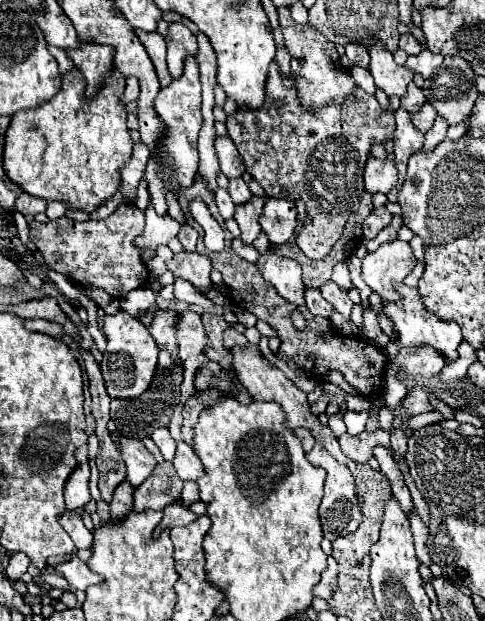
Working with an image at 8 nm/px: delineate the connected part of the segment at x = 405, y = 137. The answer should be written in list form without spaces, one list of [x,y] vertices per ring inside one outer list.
[[[403,107],[395,111],[395,123],[397,123],[397,127],[395,127],[395,133],[393,133],[393,145],[395,145],[395,147],[393,147],[395,159],[393,159],[393,161],[395,161],[395,167],[397,167],[397,171],[399,171],[399,181],[397,181],[397,185],[387,193],[387,199],[389,199],[391,203],[397,201],[397,193],[399,193],[399,189],[401,189],[403,181],[405,181],[405,171],[407,171],[407,161],[409,161],[409,157],[423,147],[423,139],[425,139],[423,133],[413,127],[411,115],[405,113]]]

